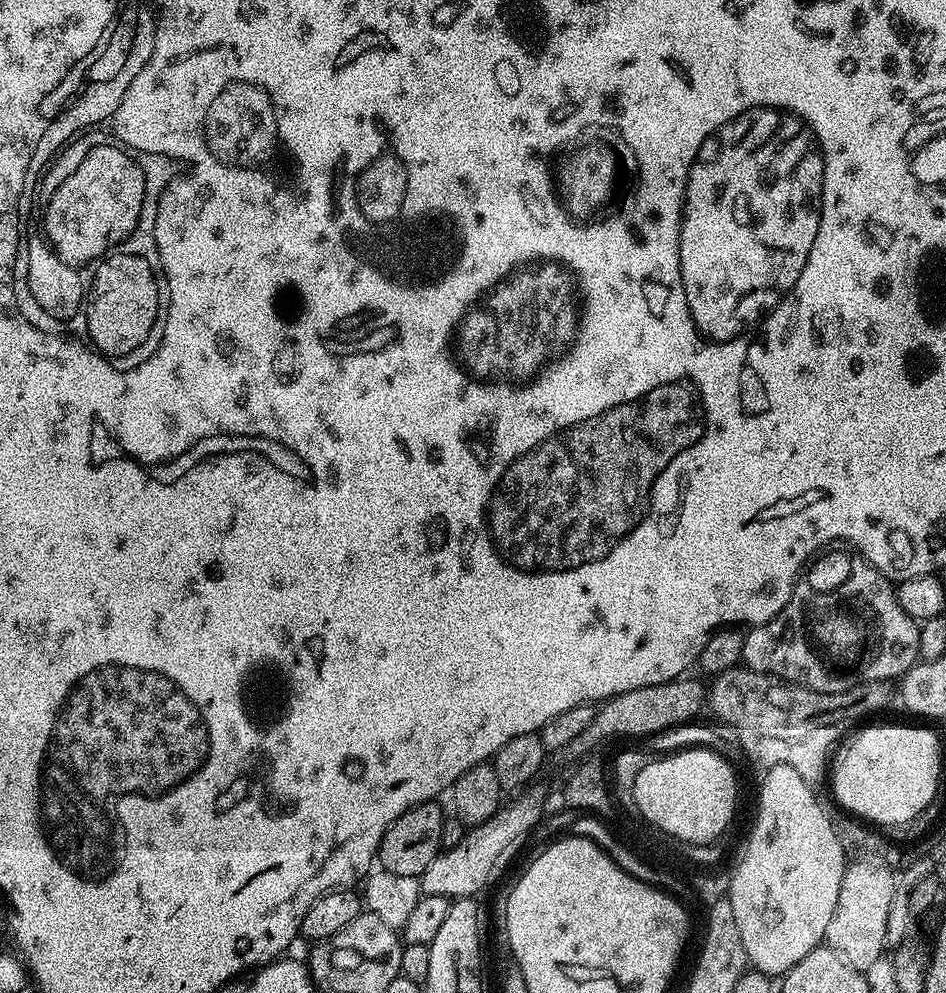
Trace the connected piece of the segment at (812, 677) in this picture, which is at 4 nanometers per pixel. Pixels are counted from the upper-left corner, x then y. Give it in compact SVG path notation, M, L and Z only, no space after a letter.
M832 546L821 551L796 577L792 596L784 611L770 622L747 629L743 667L765 672L779 680L800 684L819 692L841 692L855 684L895 681L917 663L920 624L899 605L893 581L848 546Z

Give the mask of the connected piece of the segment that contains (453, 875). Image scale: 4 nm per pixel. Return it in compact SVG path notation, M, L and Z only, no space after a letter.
M520 796L517 800L512 800L501 806L493 816L486 822L469 827L464 833L462 842L453 848L445 848L426 866L426 870L420 878L420 891L426 896L446 896L449 898L476 898L479 892L487 884L492 884L508 867L512 864L512 859L524 848L524 843L528 840L528 835L532 832L532 827L539 822L540 816L545 815L543 799L536 796Z

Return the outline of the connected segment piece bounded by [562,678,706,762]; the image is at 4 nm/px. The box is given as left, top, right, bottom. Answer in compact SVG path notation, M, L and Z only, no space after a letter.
M681 678L658 686L637 688L603 701L596 708L596 716L590 726L586 726L586 730L582 730L582 734L578 734L578 738L574 738L574 742L564 748L563 759L572 760L571 762L582 761L592 747L609 738L649 738L656 732L664 732L695 721L700 707L705 707L706 688L698 681L688 679Z

